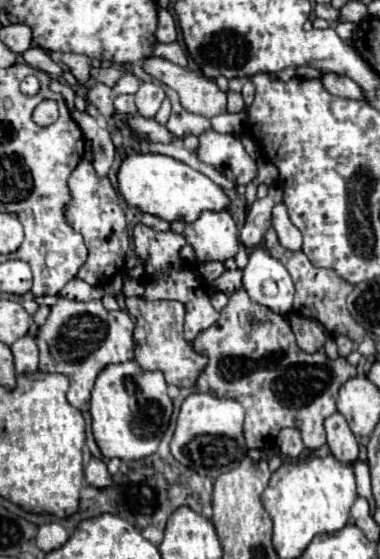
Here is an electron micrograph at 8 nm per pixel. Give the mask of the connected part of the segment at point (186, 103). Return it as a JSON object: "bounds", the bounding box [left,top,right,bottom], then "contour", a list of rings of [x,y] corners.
{"bounds":[143,57,227,119],"contour":[[[159,57],[145,59],[143,69],[161,83],[165,81],[167,87],[175,89],[181,97],[181,105],[189,113],[197,113],[209,119],[225,113],[223,109],[227,105],[227,93],[217,87],[215,79],[201,75],[201,71],[179,67]]]}

